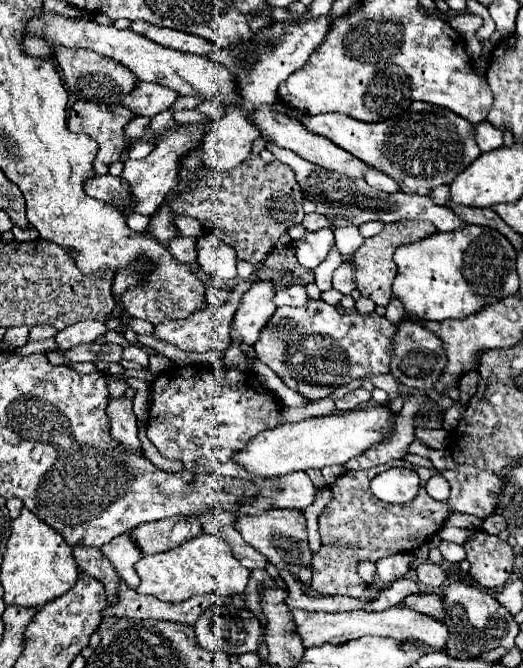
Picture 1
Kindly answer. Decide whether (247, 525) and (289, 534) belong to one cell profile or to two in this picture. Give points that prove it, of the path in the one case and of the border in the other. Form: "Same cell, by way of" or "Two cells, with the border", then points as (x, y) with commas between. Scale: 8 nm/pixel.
Same cell, by way of (268, 522)

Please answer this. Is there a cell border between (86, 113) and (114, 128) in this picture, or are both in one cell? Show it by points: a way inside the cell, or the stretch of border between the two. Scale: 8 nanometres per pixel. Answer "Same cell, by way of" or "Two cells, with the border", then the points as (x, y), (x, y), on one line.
Same cell, by way of (107, 119)

